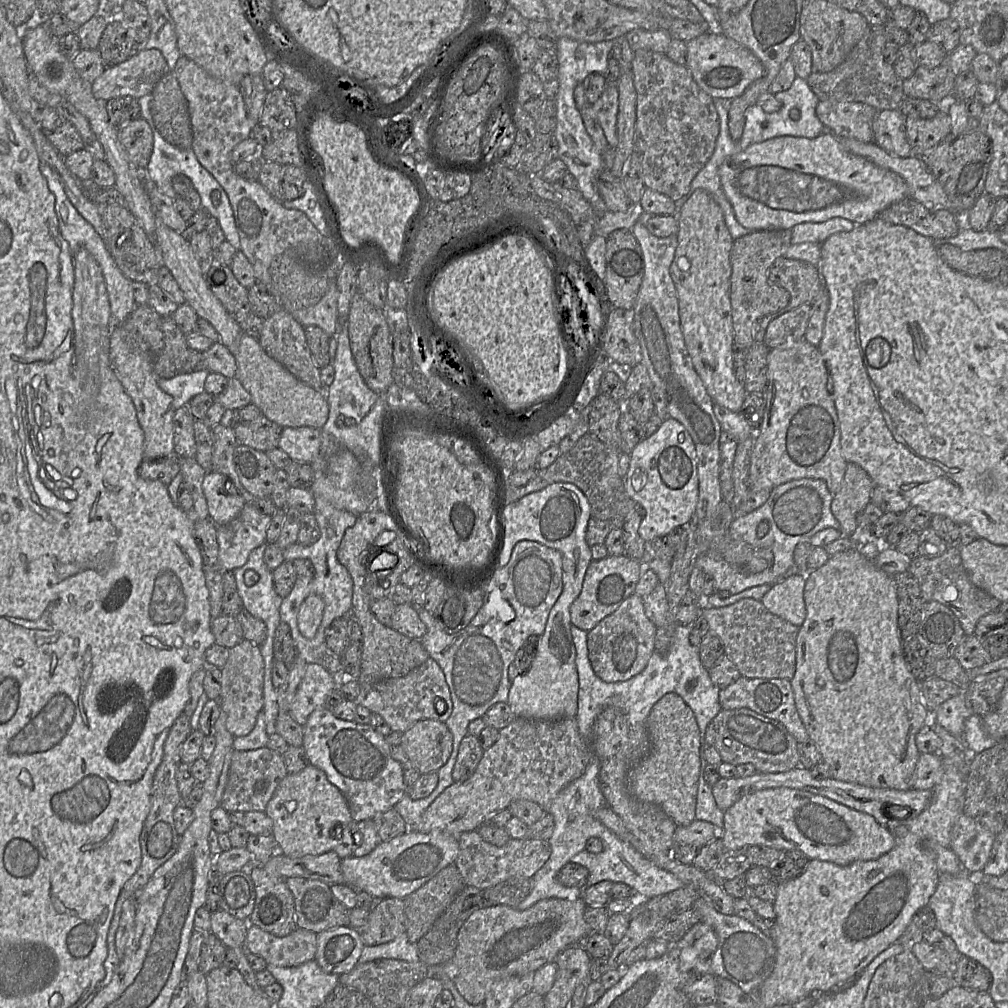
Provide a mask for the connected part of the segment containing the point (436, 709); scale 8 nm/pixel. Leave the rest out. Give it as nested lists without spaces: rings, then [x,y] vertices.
[[[430,657],[405,676],[387,678],[376,682],[369,688],[361,686],[360,695],[355,702],[357,705],[369,709],[371,713],[379,714],[392,731],[402,733],[423,719],[445,723],[453,709],[451,694],[444,673],[437,662]]]

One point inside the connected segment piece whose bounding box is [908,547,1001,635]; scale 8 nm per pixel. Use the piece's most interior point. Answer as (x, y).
(944, 579)

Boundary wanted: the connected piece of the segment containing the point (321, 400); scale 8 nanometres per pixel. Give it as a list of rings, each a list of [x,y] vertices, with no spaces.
[[[242,333],[234,348],[236,378],[249,392],[252,403],[271,421],[281,427],[321,429],[328,418],[326,392],[319,392],[296,378],[281,363],[270,357],[252,336]]]

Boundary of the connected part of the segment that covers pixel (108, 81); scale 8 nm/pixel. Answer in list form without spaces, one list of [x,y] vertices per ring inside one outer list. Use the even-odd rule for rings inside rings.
[[[144,49],[118,65],[107,66],[91,84],[92,93],[101,101],[121,96],[138,99],[151,93],[169,71],[160,50]]]

